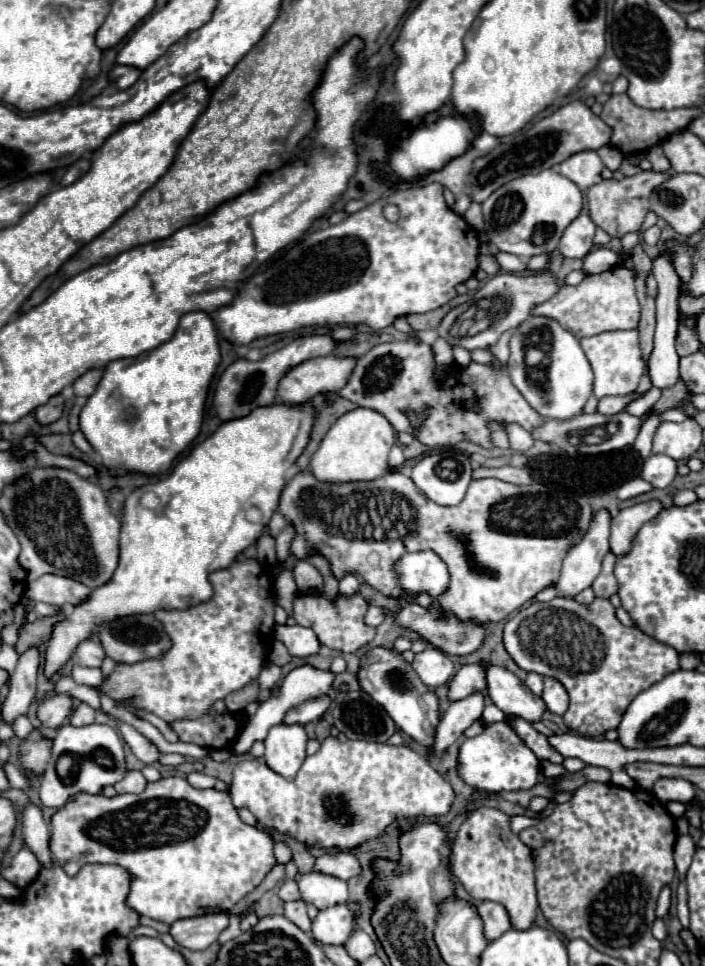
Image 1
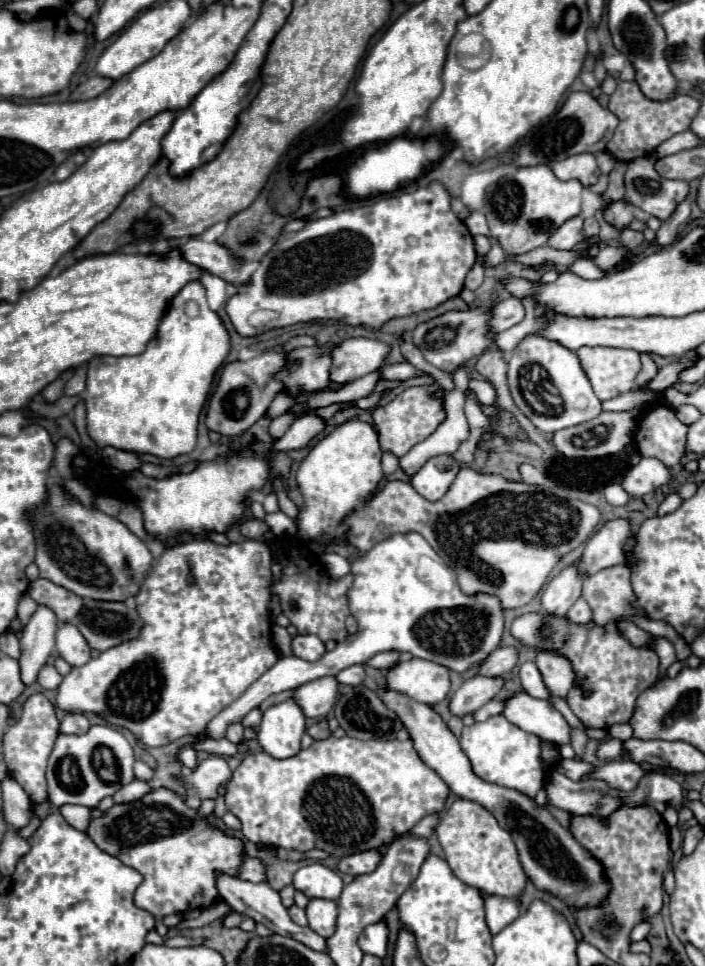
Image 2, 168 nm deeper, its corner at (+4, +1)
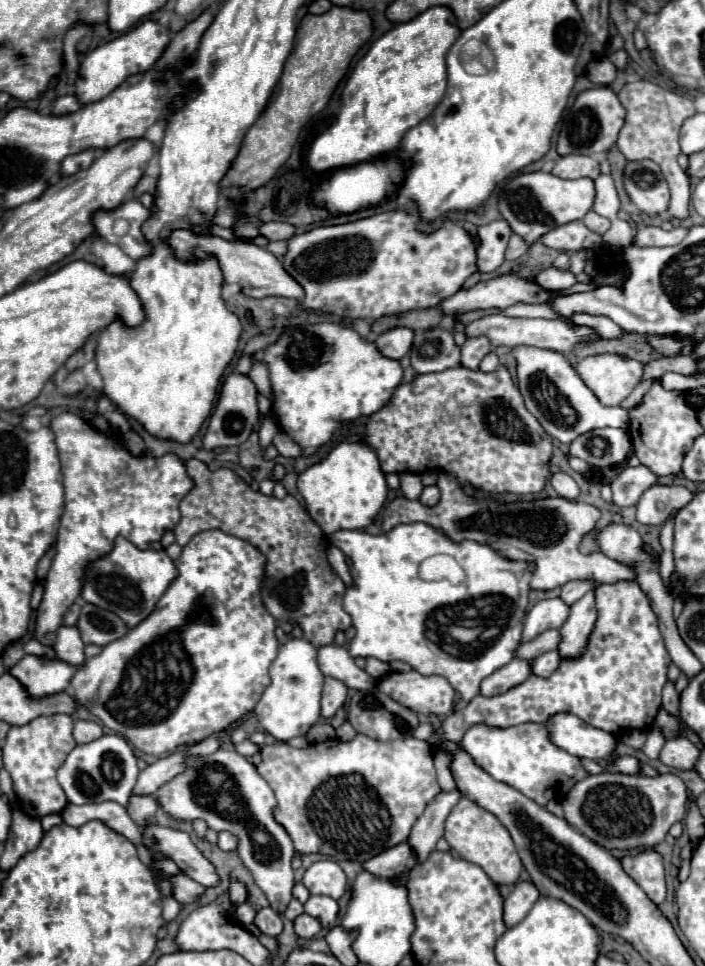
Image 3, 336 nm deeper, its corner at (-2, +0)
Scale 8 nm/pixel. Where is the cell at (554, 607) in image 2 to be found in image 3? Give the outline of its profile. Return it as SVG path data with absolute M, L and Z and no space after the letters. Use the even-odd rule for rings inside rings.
M545 598L537 602L525 618L523 640L531 640L537 634L551 628L561 628L563 622L567 620L567 614L569 606L561 598Z

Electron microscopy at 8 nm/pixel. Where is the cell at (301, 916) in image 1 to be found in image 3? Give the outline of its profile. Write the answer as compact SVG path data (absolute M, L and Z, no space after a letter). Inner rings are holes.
M301 914L293 920L295 924L295 934L303 936L303 938L315 938L321 932L321 924L317 918L309 916L309 914Z

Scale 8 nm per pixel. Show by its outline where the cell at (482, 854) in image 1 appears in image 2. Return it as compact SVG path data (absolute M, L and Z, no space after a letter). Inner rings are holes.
M455 799L437 825L437 839L445 851L449 867L467 885L481 889L485 895L501 897L519 897L525 889L527 877L517 859L515 843L485 807L469 799Z

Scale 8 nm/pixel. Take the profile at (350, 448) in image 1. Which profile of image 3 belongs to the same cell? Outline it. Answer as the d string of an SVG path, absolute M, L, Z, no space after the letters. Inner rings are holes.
M363 434L351 436L337 444L321 462L309 466L297 478L297 490L305 498L307 512L315 506L315 524L321 528L323 536L329 538L337 530L361 530L367 528L387 498L385 474L379 466L377 454L363 442ZM325 502L325 504L317 504ZM321 506L321 508L319 508Z

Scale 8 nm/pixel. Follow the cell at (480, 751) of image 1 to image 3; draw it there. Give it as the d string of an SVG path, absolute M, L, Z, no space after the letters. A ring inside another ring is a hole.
M535 722L509 726L507 730L475 724L465 732L461 744L489 776L513 786L527 798L535 800L539 806L545 806L551 798L563 798L575 782L587 776L579 758L551 744L547 740L545 728Z

